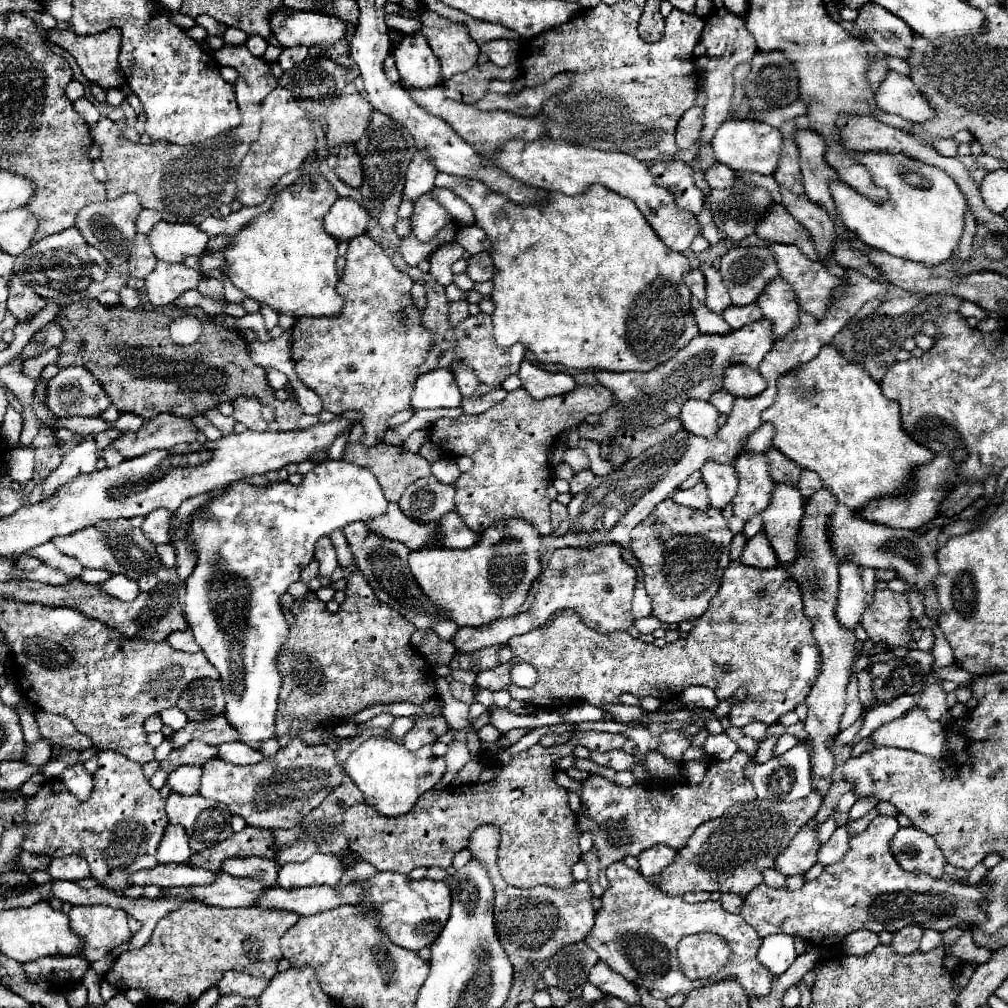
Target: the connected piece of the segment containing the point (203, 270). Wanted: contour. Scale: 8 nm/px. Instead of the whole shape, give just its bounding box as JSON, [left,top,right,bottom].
[200,251,226,279]

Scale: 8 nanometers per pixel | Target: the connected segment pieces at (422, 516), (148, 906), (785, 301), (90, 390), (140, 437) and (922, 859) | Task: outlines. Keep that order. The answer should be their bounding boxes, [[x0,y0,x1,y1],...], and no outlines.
[[398,475,454,523],[116,895,192,949],[756,277,798,339],[46,367,108,417],[112,413,196,459],[890,827,946,879]]

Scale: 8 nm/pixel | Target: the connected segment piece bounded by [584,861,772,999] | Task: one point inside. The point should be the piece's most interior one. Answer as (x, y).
(636, 931)

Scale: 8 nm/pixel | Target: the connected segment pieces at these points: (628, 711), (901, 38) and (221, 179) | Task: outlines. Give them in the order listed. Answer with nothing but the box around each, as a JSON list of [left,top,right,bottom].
[[604,705,646,723],[854,1,912,59],[90,45,278,225]]

